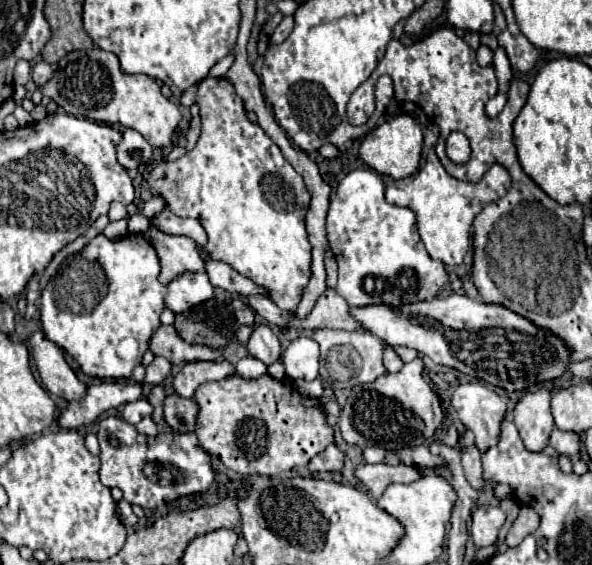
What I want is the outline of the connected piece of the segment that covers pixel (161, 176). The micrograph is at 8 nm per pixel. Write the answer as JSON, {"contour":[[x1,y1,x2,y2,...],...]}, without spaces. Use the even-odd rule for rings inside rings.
{"contour":[[224,77,222,79,204,79,200,85,194,85,190,87,182,99,180,99,184,105,190,105,192,101,198,101,200,105,200,137,198,137,198,143,194,145,194,149,190,153,186,153,184,157,176,159,176,161,160,161,152,167,150,175,148,175,148,189,150,193,158,193,164,201,166,201,166,207,180,215,180,217,194,217,202,223,202,227,206,229,208,233,208,243,204,245,204,249,200,251,204,257,212,257,214,261,222,261,222,263,228,263,236,273,252,279,256,285,262,285,266,287,270,293,272,293,272,301,284,309,284,311,296,311,298,303,300,303,300,297,302,297,302,291,310,279,310,263,312,263,312,255,310,255,310,243,308,243,308,235,306,235,306,223,304,223,304,217,306,217,306,211,308,211,308,203,310,203,310,193,304,185,304,179,300,173,294,171,294,167,284,159,282,151,278,149,276,143,272,143,272,139,268,139,268,135,264,135,262,127,258,123,252,123,248,117,246,117,246,111,244,111,244,105,242,105,242,99,238,97,234,85,230,81,226,81]]}

